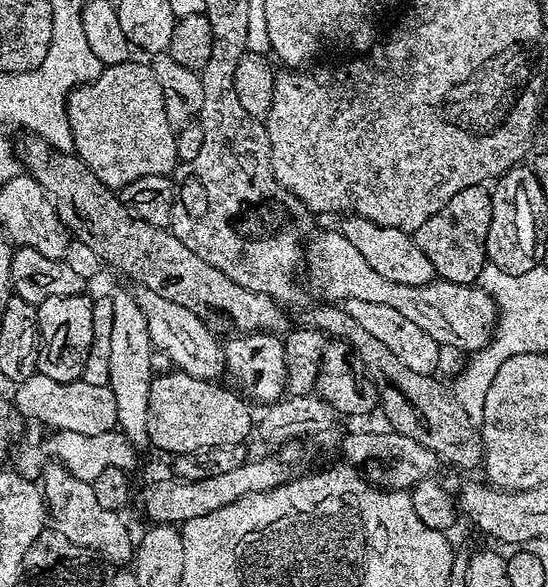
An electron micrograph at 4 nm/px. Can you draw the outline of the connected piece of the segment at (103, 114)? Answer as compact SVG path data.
M130 60L128 62L119 63L116 66L103 66L100 76L97 79L77 86L67 97L67 114L69 120L69 128L71 135L75 141L73 147L74 153L82 160L83 163L93 172L93 176L97 176L97 180L101 180L101 184L105 184L113 191L120 191L123 187L133 184L133 180L141 180L141 176L167 176L172 173L180 165L177 156L177 144L175 143L175 135L177 131L169 124L169 116L165 116L165 100L161 96L161 84L157 84L157 76L151 71L150 65Z

